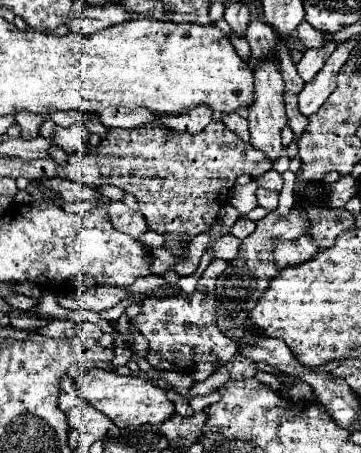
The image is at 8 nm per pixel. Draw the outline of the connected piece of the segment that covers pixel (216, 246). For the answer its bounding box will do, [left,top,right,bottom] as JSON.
[207,236,239,262]

